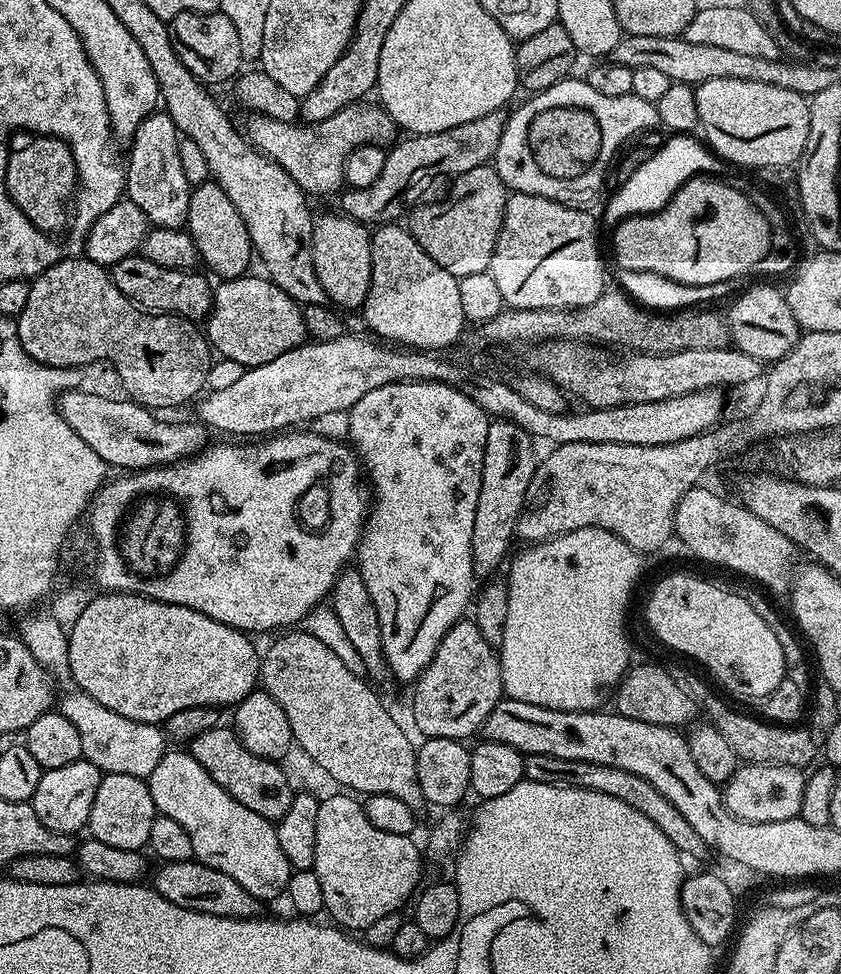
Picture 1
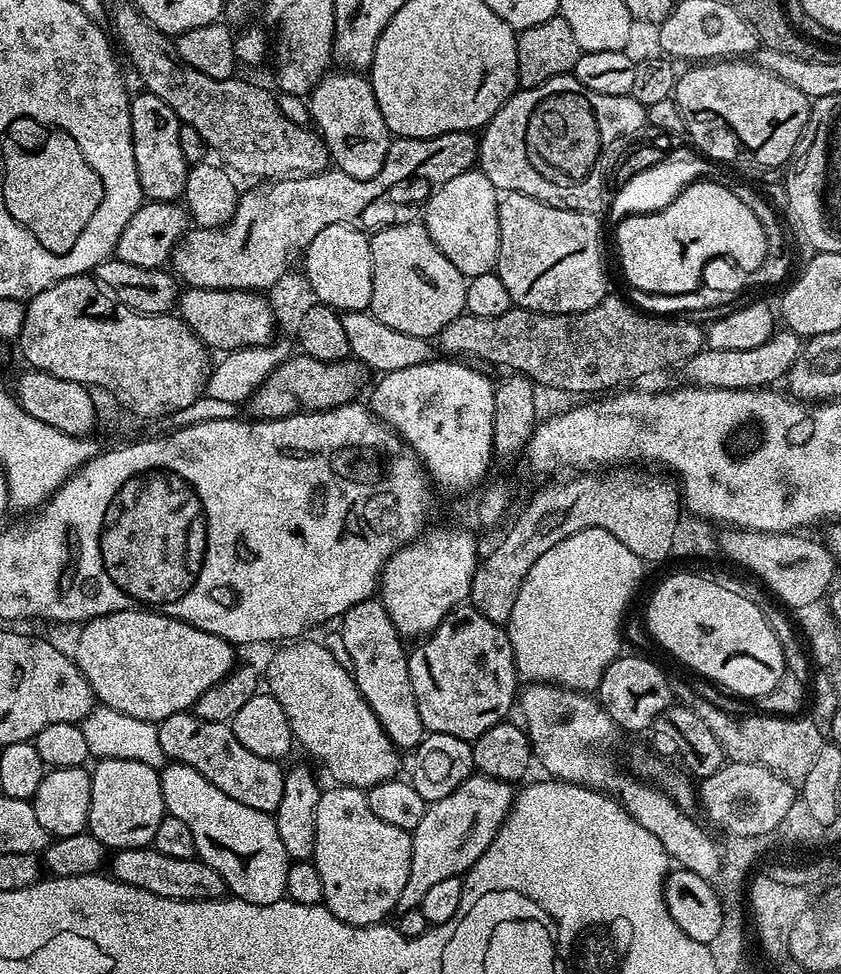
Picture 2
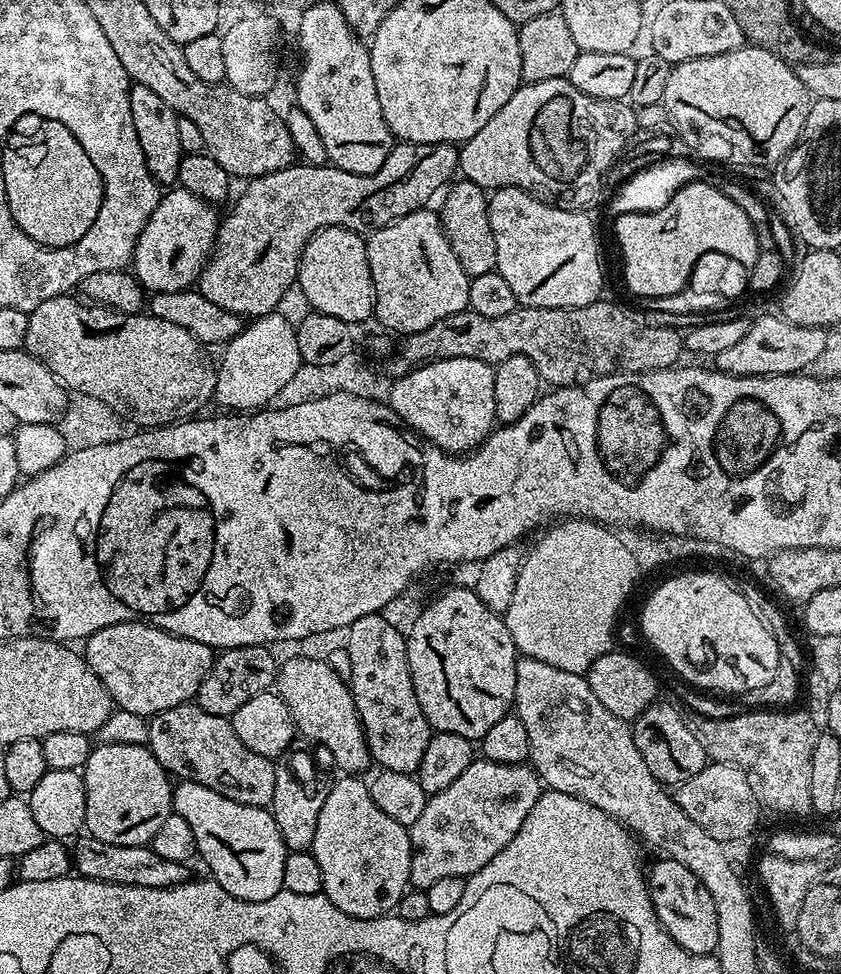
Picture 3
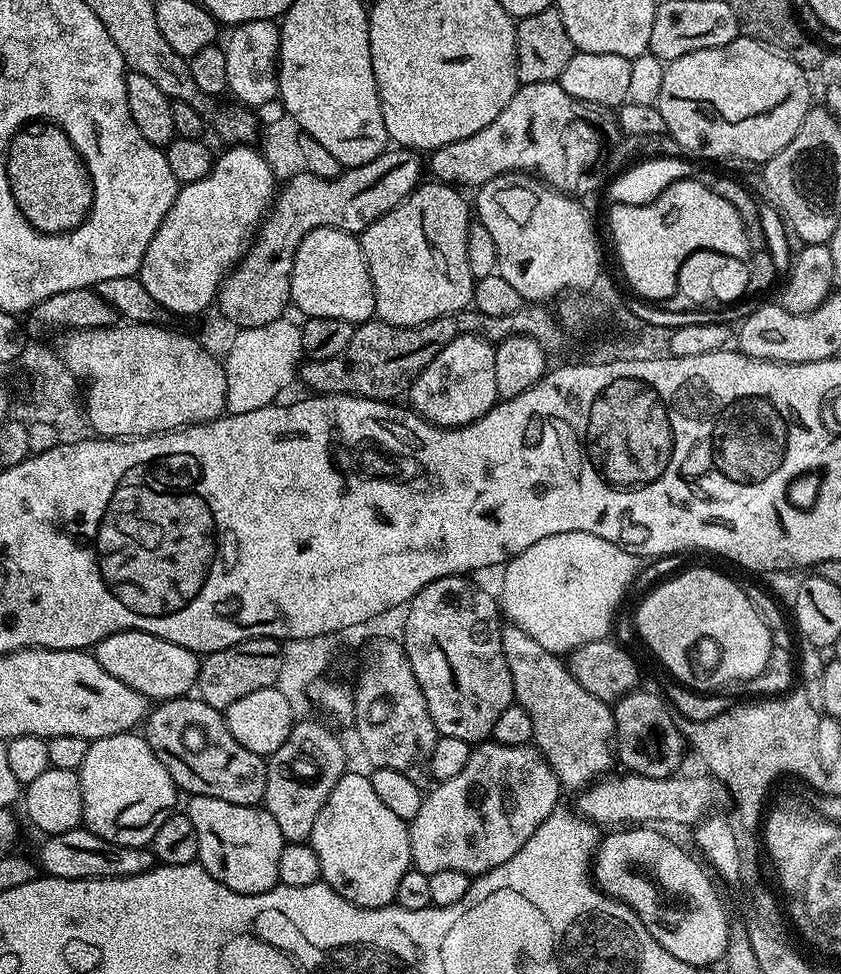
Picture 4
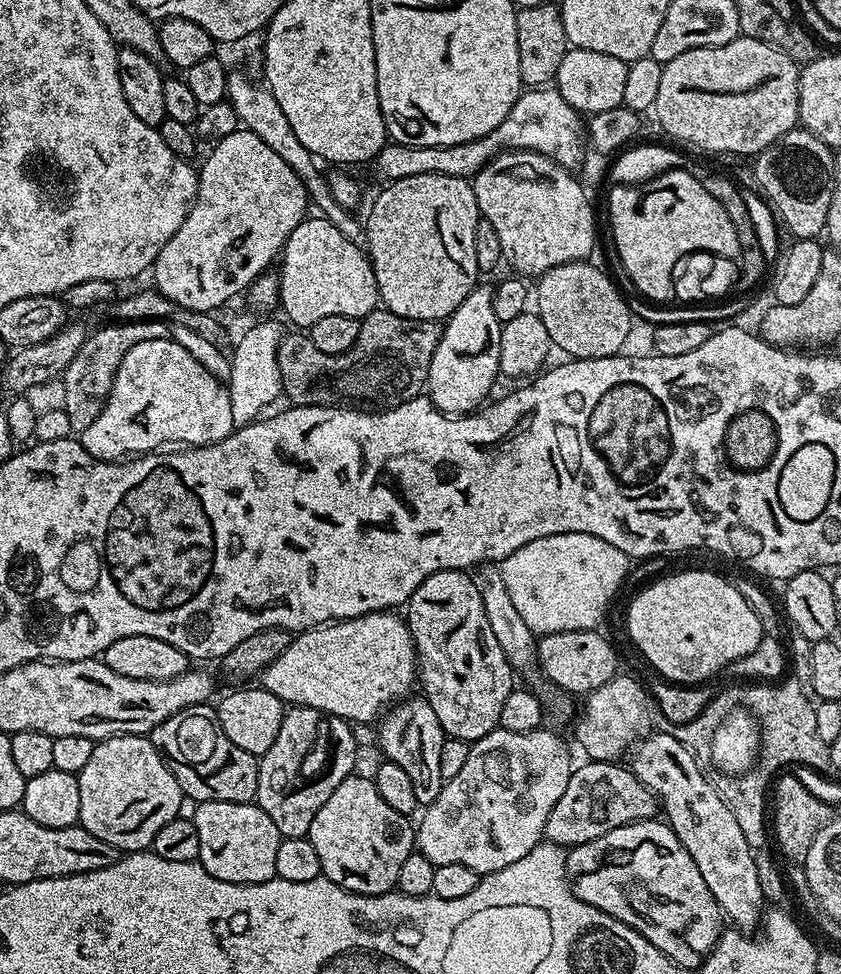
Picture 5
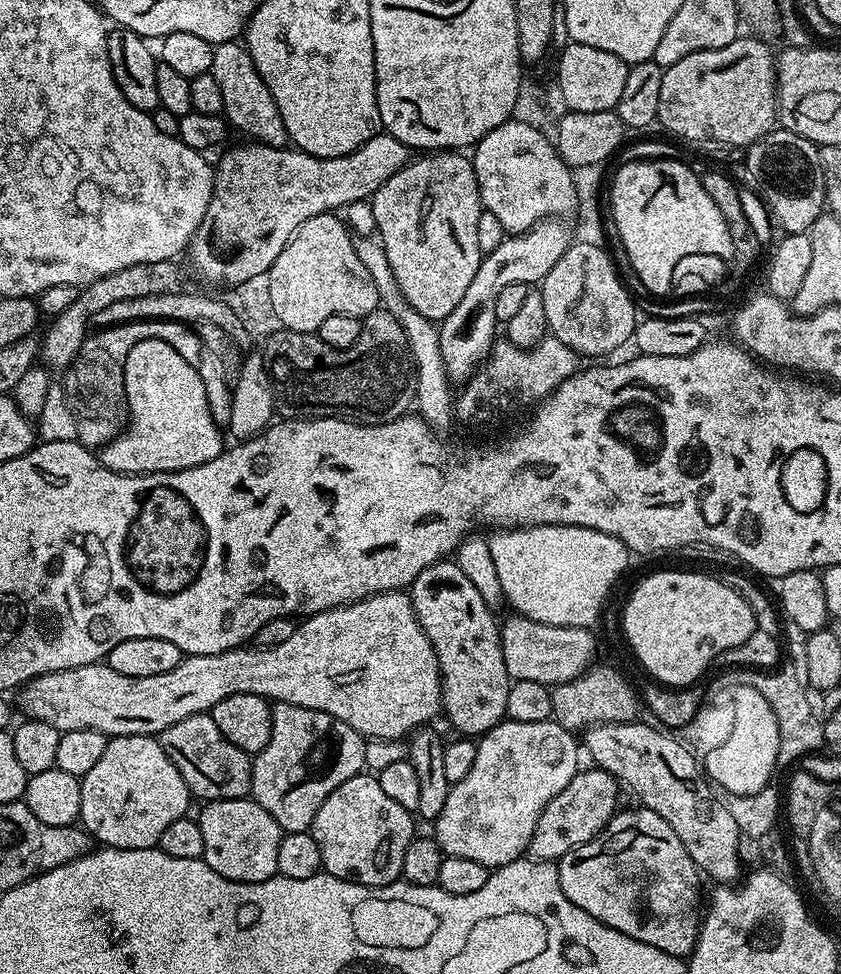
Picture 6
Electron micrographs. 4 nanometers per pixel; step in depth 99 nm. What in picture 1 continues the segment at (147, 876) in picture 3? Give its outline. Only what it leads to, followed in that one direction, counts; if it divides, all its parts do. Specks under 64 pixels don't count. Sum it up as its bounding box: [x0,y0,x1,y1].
[151,858,262,920]

